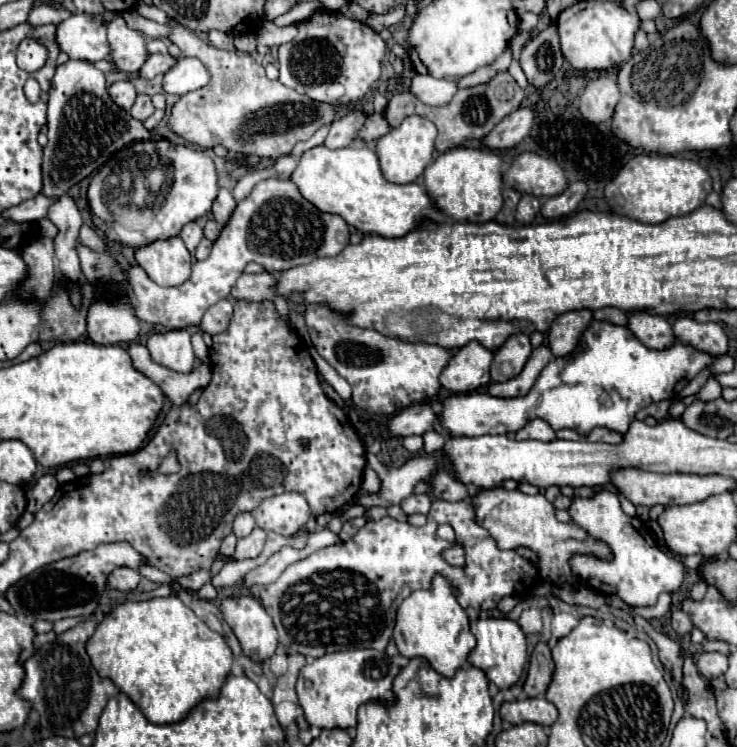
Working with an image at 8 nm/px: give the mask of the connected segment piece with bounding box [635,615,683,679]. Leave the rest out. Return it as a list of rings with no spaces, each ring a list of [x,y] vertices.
[[[635,617],[635,623],[641,625],[645,629],[645,633],[655,641],[657,649],[659,649],[659,661],[663,665],[671,665],[671,673],[673,673],[673,679],[681,679],[683,677],[683,669],[681,669],[681,645],[677,641],[673,641],[671,637],[659,633],[647,619],[643,617]]]

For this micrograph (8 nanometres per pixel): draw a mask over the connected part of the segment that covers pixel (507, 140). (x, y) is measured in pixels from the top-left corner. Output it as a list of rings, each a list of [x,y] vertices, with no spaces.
[[[519,107],[517,111],[507,115],[499,125],[495,125],[495,129],[487,133],[487,137],[483,137],[483,145],[493,151],[515,147],[531,131],[533,117],[535,117],[535,111],[527,107]]]

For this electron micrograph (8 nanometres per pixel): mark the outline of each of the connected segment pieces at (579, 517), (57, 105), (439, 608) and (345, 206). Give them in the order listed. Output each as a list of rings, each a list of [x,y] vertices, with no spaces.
[[[597,489],[591,497],[575,497],[569,507],[571,523],[585,529],[597,541],[609,545],[613,557],[599,559],[595,555],[573,555],[571,571],[597,593],[615,593],[629,605],[649,607],[657,603],[657,597],[665,591],[677,591],[685,579],[685,565],[679,559],[661,551],[651,537],[649,529],[639,517],[623,513],[617,493]]]
[[[67,61],[57,67],[51,89],[49,89],[49,111],[47,111],[47,137],[49,143],[45,145],[43,155],[43,193],[61,197],[65,195],[73,185],[77,185],[81,179],[89,177],[93,171],[101,169],[103,163],[121,147],[133,143],[133,141],[147,141],[157,137],[155,131],[145,129],[145,125],[137,119],[133,119],[127,111],[123,111],[119,105],[115,105],[107,93],[105,75],[91,63],[91,61]]]
[[[443,575],[433,577],[431,589],[417,589],[399,605],[393,639],[403,657],[423,657],[445,677],[453,677],[475,647],[475,637],[469,631],[469,617],[457,603],[453,585]]]
[[[319,145],[307,149],[299,159],[297,169],[291,173],[291,181],[319,211],[341,215],[355,229],[363,233],[377,233],[381,237],[403,237],[415,229],[421,219],[425,219],[423,209],[433,207],[431,197],[417,183],[389,183],[381,175],[377,155],[367,145],[343,149]]]

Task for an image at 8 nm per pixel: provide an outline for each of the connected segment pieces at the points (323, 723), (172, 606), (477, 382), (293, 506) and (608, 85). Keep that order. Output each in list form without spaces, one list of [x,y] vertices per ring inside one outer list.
[[[349,649],[349,651],[339,651],[339,653],[327,653],[327,657],[319,657],[311,663],[307,663],[299,671],[297,679],[297,695],[299,695],[299,705],[305,711],[305,719],[311,727],[319,729],[347,729],[357,725],[357,709],[359,705],[367,701],[385,701],[393,703],[393,679],[399,673],[399,667],[393,663],[393,659],[385,651],[375,651],[375,649]]]
[[[179,597],[119,603],[101,619],[85,649],[95,671],[111,679],[151,723],[159,725],[181,721],[203,697],[217,697],[233,665],[225,639],[211,631]]]
[[[477,341],[467,343],[465,347],[457,349],[451,355],[445,371],[439,375],[441,387],[449,389],[451,393],[473,393],[479,387],[487,385],[489,379],[489,365],[493,353],[479,345]]]
[[[283,493],[263,499],[251,515],[257,521],[257,527],[289,537],[309,519],[309,505],[299,493]]]
[[[607,77],[593,79],[581,93],[581,115],[589,123],[605,123],[613,117],[613,109],[619,103],[619,87]]]

